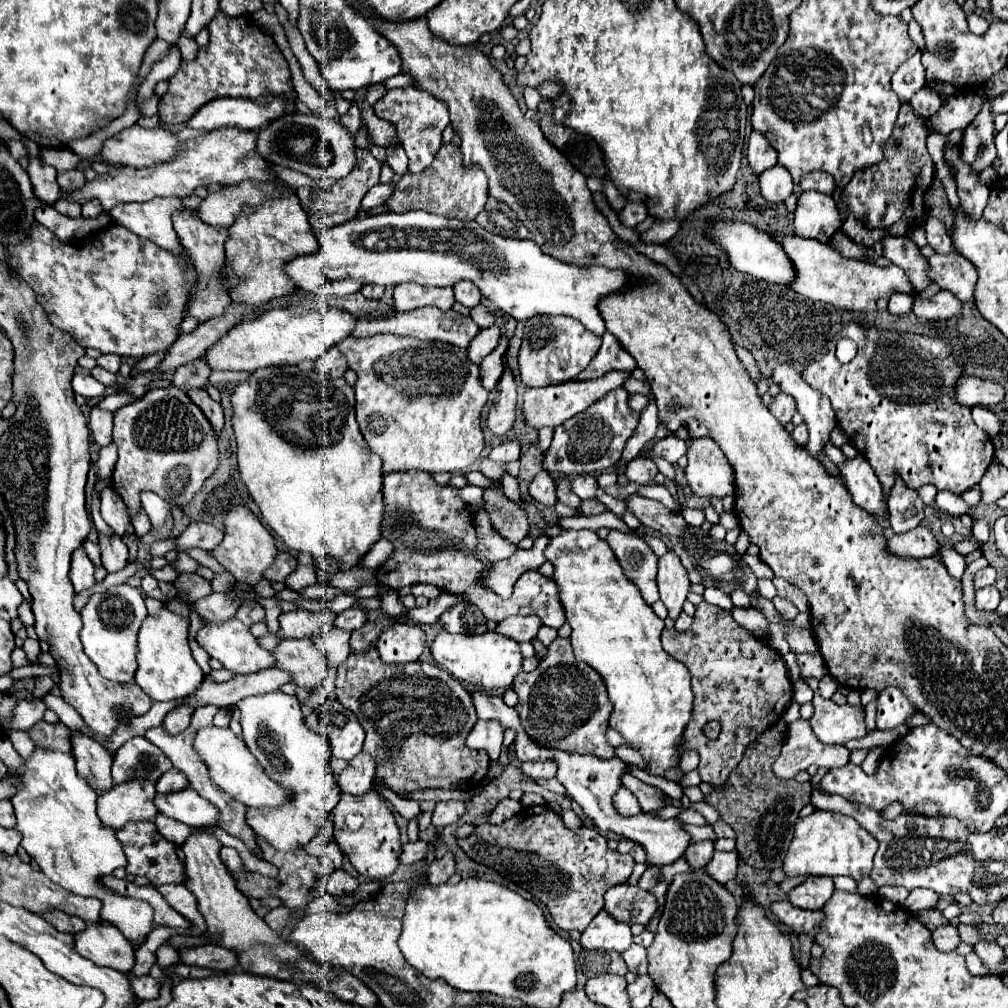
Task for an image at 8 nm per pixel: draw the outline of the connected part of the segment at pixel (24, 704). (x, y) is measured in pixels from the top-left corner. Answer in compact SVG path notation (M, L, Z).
M23 699L17 705L17 709L15 709L13 719L9 719L9 721L3 719L1 725L7 731L11 731L11 729L23 729L23 731L27 731L33 723L39 723L43 719L45 709L47 709L47 705L43 703L43 699Z

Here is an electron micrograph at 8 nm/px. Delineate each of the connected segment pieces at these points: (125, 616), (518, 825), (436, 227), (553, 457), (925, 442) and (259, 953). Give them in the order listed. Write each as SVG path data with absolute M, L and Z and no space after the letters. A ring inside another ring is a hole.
M127 583L111 587L103 593L93 593L89 603L81 609L83 629L79 633L81 643L89 659L97 665L103 677L117 683L133 681L133 673L137 671L137 631L147 617L143 593Z
M547 805L525 807L501 825L483 823L469 837L457 839L457 845L473 861L495 869L499 875L529 891L565 931L583 931L603 909L605 891L627 883L635 867L631 855L611 851L605 835L593 825L583 823L581 829L571 831L563 823L563 817Z
M409 211L409 213L381 213L375 217L357 217L345 221L333 229L325 229L317 235L317 249L309 255L297 255L285 263L285 275L301 289L315 295L351 295L357 293L363 285L375 283L383 287L395 287L403 281L415 281L419 285L445 287L455 285L457 281L473 281L479 291L489 297L501 311L515 317L517 321L527 321L533 315L569 315L581 321L591 333L603 335L605 321L599 313L599 301L613 293L623 293L629 289L629 273L607 267L575 267L561 263L545 253L533 239L505 239L489 233L475 221L447 219L427 211Z
M623 387L613 389L613 393L601 397L601 401L593 403L587 411L559 425L545 453L543 469L565 475L593 475L615 465L625 449L627 439L635 433L641 415L639 411L631 411L627 399L629 393Z
M845 323L835 335L835 341L849 337L859 343L857 357L851 363L839 363L835 351L831 349L823 359L811 363L801 375L805 383L821 391L831 399L831 407L837 415L837 423L847 435L847 441L869 461L881 487L883 497L887 499L895 485L895 471L901 473L901 479L907 489L919 491L919 487L931 483L939 491L951 491L961 495L981 481L987 467L993 461L993 443L983 429L979 429L971 419L971 409L959 405L955 399L955 385L961 379L963 367L955 361L951 347L945 339L931 335L909 335L897 331L881 331L875 327L863 327L861 323ZM879 385L891 385L897 397L885 397Z
M199 827L197 833L191 833L181 851L185 853L185 875L187 875L187 889L197 897L197 909L217 909L205 911L203 917L207 921L207 937L171 937L167 943L171 947L197 947L209 943L211 935L219 935L217 943L237 951L239 955L239 965L241 971L245 973L255 973L255 975L265 975L273 979L283 979L283 981L305 981L305 983L319 983L333 973L329 969L323 969L307 959L301 957L299 949L295 949L293 943L283 941L275 931L267 927L267 923L249 907L245 895L237 889L235 879L227 873L227 867L221 863L217 857L217 851L221 849L221 843L217 837L211 833L211 827Z

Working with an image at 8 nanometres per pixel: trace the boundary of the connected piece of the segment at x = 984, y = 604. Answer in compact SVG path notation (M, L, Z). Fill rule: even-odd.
M983 587L975 591L975 607L977 611L995 611L1001 601L1001 595L995 587Z

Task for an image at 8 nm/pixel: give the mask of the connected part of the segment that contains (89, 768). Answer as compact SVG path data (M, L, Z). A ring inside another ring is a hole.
M73 733L73 757L77 761L77 773L85 777L87 785L97 793L113 789L111 761L113 757L101 749L101 745L81 733Z

